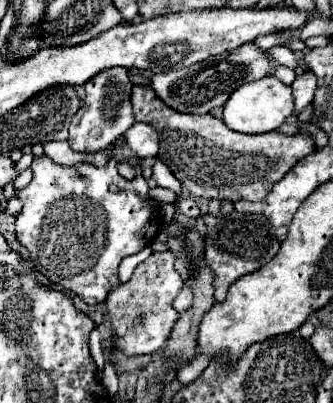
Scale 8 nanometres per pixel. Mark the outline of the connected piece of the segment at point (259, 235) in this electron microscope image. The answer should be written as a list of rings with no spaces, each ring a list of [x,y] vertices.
[[[232,212],[218,220],[214,220],[212,214],[206,214],[204,224],[206,224],[204,258],[206,258],[206,266],[214,272],[214,298],[216,302],[224,302],[228,288],[238,278],[262,268],[266,262],[270,262],[278,254],[280,242],[276,240],[272,232],[274,228],[264,214]]]

